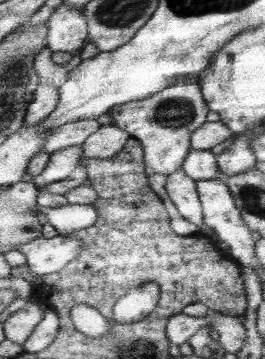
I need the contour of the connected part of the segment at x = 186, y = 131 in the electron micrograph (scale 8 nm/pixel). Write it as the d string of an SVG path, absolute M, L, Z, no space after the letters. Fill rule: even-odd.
M188 79L180 80L154 97L119 105L110 115L114 116L113 124L126 129L143 142L146 163L153 168L153 171L171 175L183 170L183 165L193 150L192 137L207 123L209 113L211 109L204 97L201 81Z

